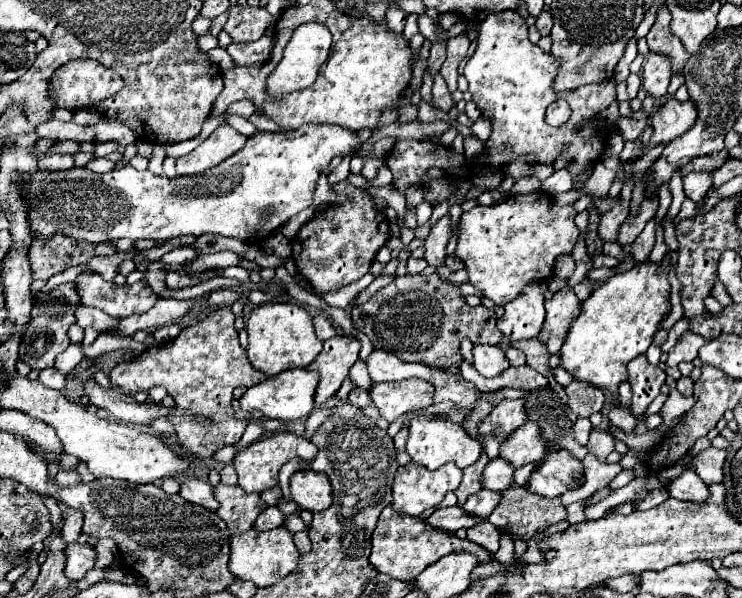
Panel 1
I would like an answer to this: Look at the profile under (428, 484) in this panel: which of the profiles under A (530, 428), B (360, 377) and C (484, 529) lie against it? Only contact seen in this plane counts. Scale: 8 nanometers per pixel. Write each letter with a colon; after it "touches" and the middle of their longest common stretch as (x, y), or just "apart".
A: apart
B: apart
C: apart

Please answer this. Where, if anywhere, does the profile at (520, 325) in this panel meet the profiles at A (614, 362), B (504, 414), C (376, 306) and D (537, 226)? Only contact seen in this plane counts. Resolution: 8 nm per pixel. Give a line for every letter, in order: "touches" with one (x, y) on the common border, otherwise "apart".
A: apart
B: apart
C: touches (498, 328)
D: touches (522, 292)

